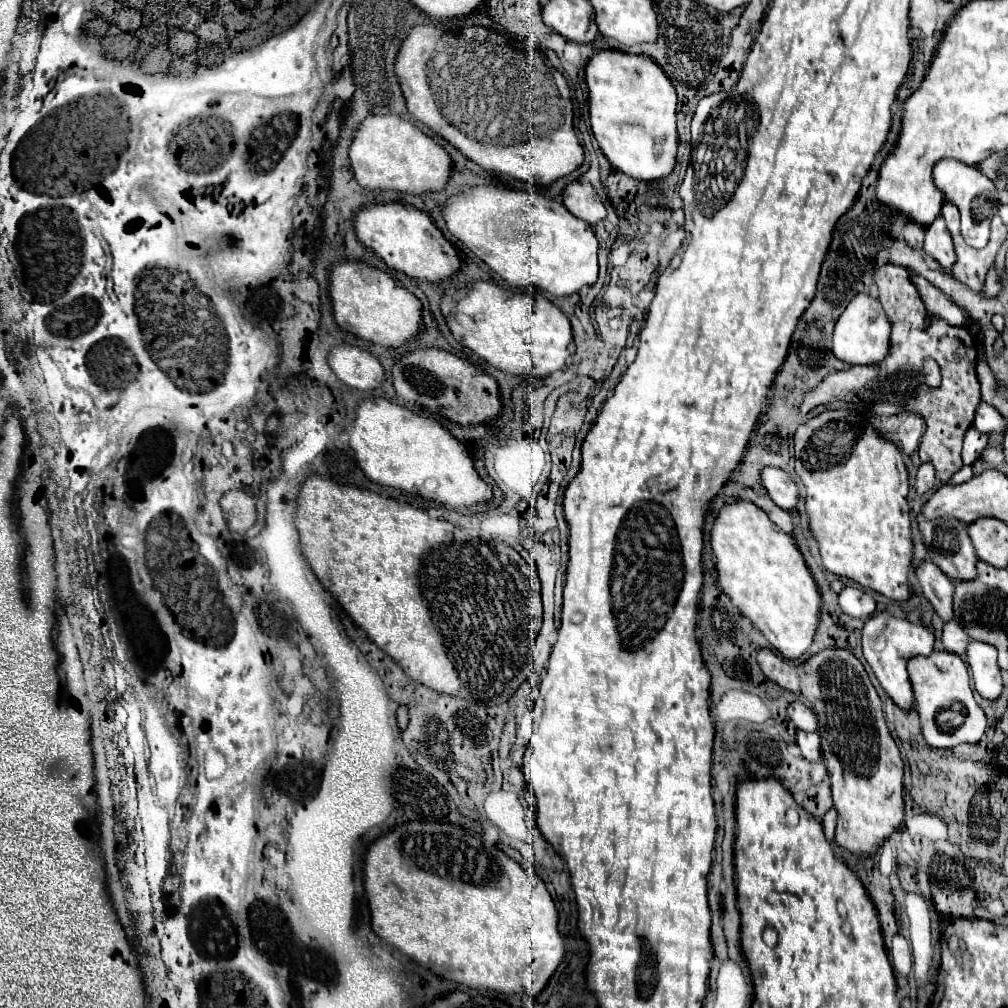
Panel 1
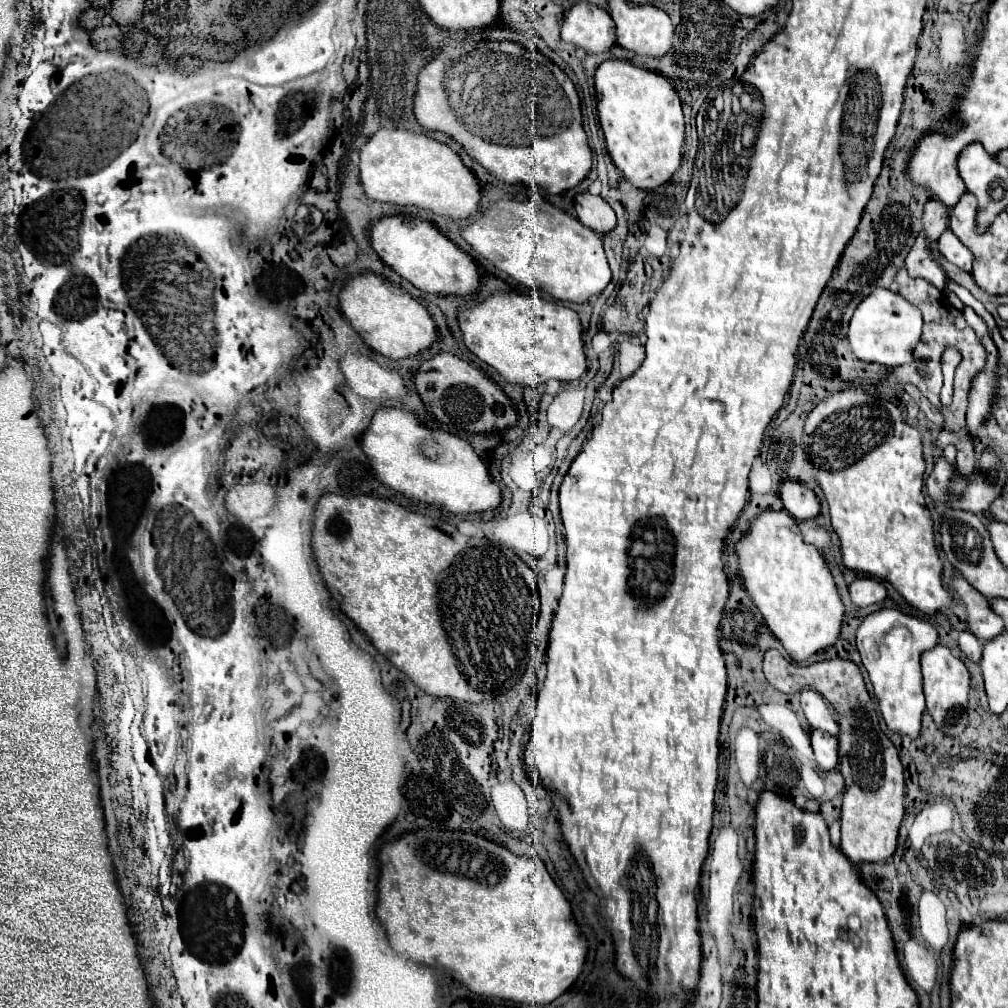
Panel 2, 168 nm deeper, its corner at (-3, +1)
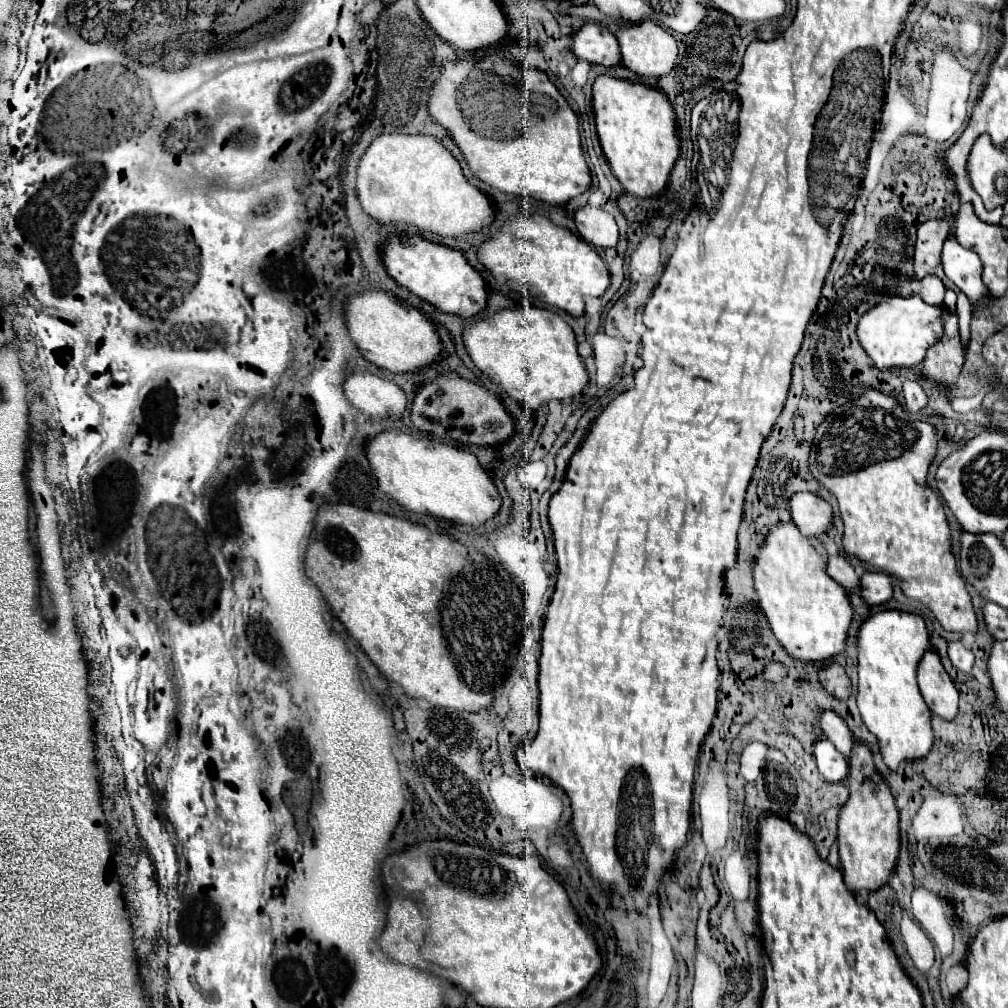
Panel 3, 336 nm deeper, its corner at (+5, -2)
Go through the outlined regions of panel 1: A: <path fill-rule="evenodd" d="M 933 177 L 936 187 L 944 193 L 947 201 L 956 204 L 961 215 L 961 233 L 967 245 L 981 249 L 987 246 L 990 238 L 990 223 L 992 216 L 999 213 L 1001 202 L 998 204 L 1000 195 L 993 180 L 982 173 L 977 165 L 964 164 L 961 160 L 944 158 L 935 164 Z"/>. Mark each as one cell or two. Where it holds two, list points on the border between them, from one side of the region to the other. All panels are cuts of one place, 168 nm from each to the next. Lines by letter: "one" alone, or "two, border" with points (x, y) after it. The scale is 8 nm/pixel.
A: one

